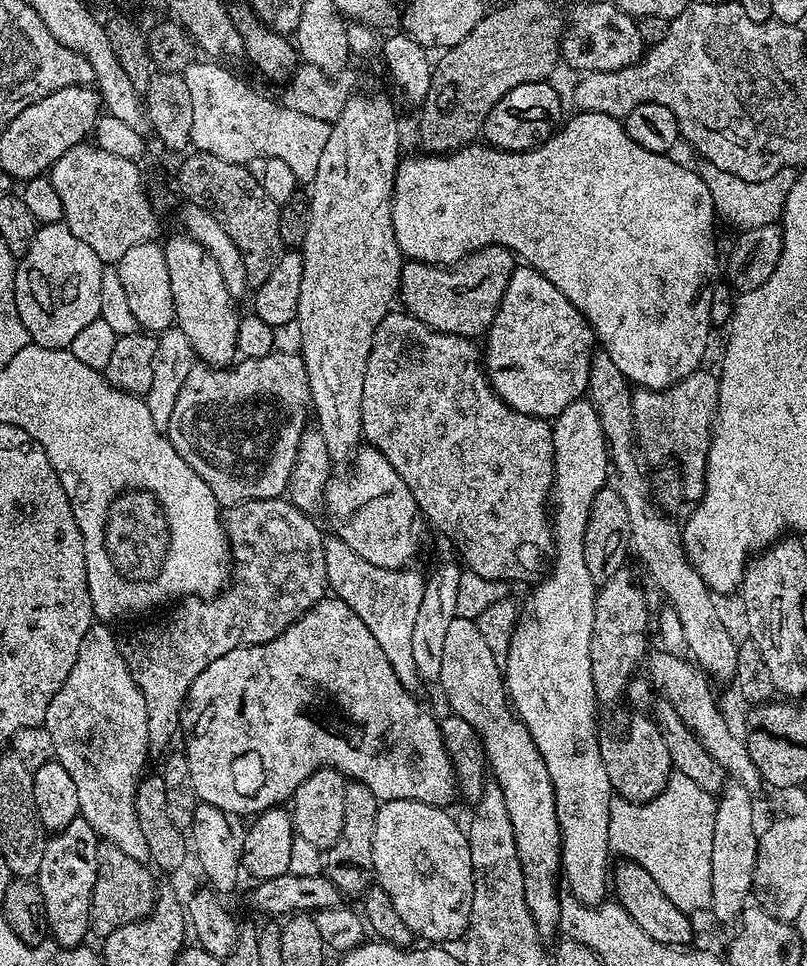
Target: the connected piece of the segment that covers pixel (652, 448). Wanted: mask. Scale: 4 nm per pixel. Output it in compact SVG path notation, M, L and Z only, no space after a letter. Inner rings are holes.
M701 366L668 388L637 387L632 392L634 440L642 456L644 451L643 459L648 459L649 465L656 466L671 461L668 459L673 456L688 490L705 487L708 443L712 440L712 422L716 418L720 381L715 371L707 372L706 369Z

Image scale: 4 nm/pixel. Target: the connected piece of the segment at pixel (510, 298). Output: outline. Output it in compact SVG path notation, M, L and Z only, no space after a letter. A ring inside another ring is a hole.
M517 266L512 271L484 342L482 364L492 390L502 402L506 402L506 406L516 412L554 418L566 410L570 402L581 399L588 391L589 362L592 361L594 351L593 330L584 314L572 305L570 298L566 298L566 294L562 294L562 290L558 290L558 286L554 286L554 282L550 282L538 270Z

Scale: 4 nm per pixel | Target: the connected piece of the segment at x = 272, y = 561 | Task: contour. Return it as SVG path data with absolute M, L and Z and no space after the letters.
M286 498L244 500L241 504L231 505L223 513L222 519L230 549L230 583L227 587L211 598L181 599L169 616L119 641L122 658L138 690L142 692L142 698L146 700L148 742L153 749L166 747L172 735L178 732L190 686L194 678L210 666L210 662L222 658L222 654L230 654L230 650L235 648L270 642L282 634L282 630L289 628L303 612L325 599L329 591L324 554L325 533L320 533L313 517L299 512Z

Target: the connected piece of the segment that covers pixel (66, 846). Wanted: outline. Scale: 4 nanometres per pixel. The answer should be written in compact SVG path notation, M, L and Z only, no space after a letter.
M80 815L72 819L70 826L45 839L42 866L38 866L34 879L42 890L51 939L64 948L79 948L90 936L90 902L94 878L98 878L101 851L96 832Z

